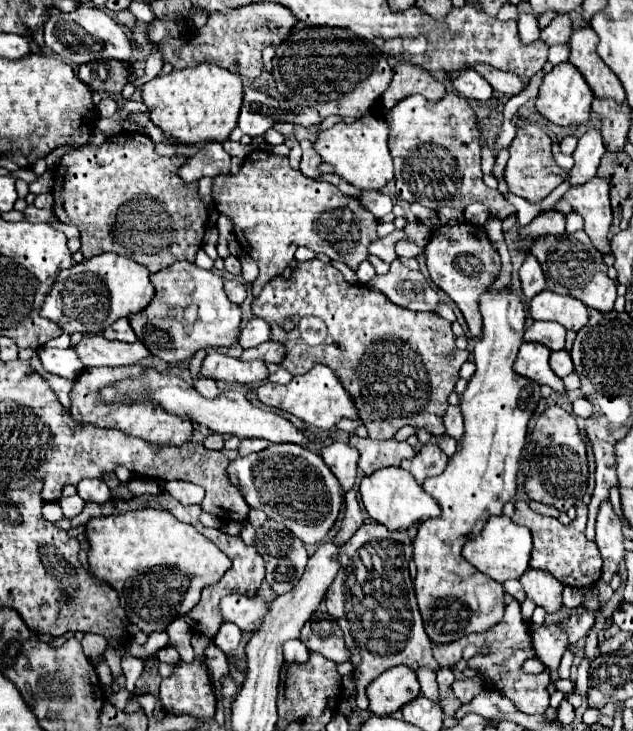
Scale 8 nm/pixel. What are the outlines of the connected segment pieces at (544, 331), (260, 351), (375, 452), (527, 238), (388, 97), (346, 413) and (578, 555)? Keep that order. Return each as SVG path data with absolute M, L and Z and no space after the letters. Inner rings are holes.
M535 322L531 328L525 330L525 340L541 342L549 350L563 350L565 348L565 332L563 326L557 322Z
M267 340L255 348L247 348L243 350L241 358L243 360L265 360L265 362L275 362L275 364L281 364L283 360L283 354L285 354L285 346L275 342L275 340Z
M351 434L349 444L359 450L359 468L369 476L377 468L385 466L399 466L401 460L413 458L415 448L407 442L397 440L373 440L373 438L361 438L357 434Z
M547 210L543 214L539 214L531 224L523 226L519 230L519 234L521 234L521 240L517 242L517 248L529 250L531 242L535 238L539 238L539 236L547 236L547 234L559 236L559 234L565 234L565 214L555 212L555 210Z
M399 62L393 68L393 80L389 88L383 92L383 106L393 108L395 102L411 96L411 94L423 94L427 100L441 100L447 90L441 82L437 82L427 70L421 66L415 66L411 62Z
M325 364L313 366L307 374L293 376L293 380L289 384L265 382L257 390L257 398L263 404L285 410L285 412L301 418L305 424L313 424L313 426L317 426L321 430L331 430L343 418L353 418L353 420L359 418L359 410L355 410L353 398L347 394L347 390L339 382L337 374Z
M515 502L515 514L513 520L517 524L523 524L533 534L533 554L531 554L531 568L543 570L553 574L561 584L569 586L593 586L601 576L601 556L597 550L597 544L587 540L585 536L585 522L587 522L587 506L581 502L577 508L577 518L571 520L567 526L563 526L557 518L541 516L529 508L527 502Z

